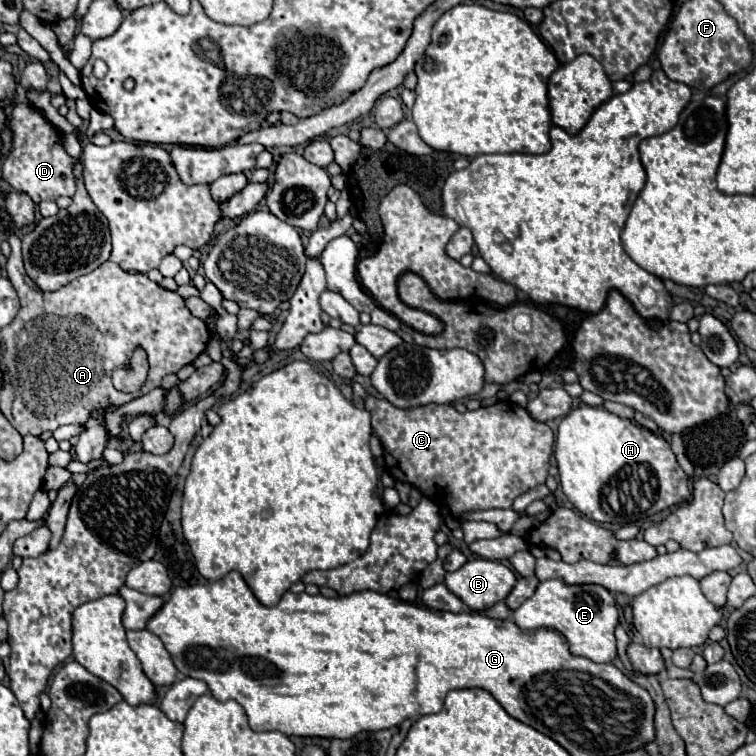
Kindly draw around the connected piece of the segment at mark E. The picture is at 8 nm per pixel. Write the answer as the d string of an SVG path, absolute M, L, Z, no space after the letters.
M548 579L542 581L536 589L536 593L526 599L512 615L514 623L520 629L538 629L538 627L550 627L560 631L570 645L572 655L580 655L586 657L594 663L612 663L616 659L616 637L614 637L614 629L618 625L618 607L616 607L616 597L614 593L610 593L608 589L604 589L602 585L568 585L560 579Z

